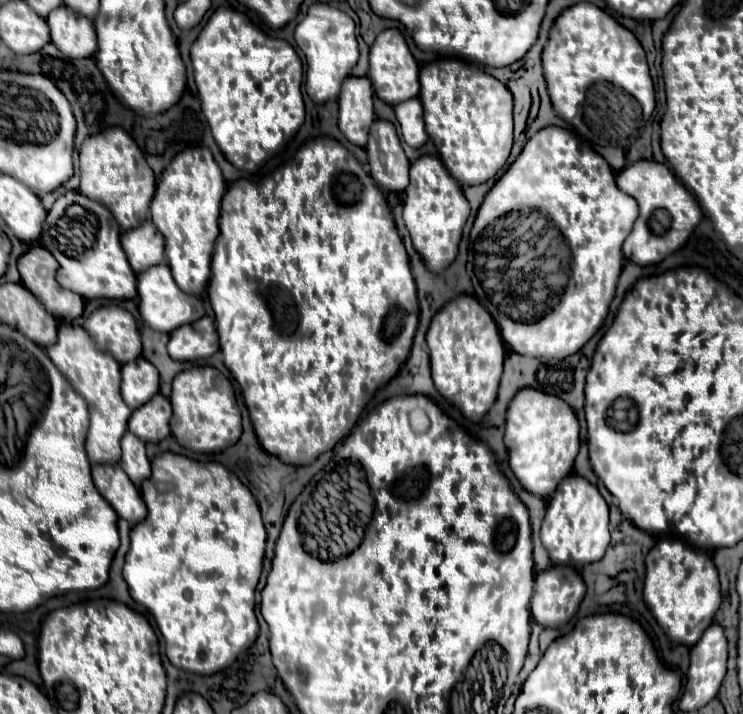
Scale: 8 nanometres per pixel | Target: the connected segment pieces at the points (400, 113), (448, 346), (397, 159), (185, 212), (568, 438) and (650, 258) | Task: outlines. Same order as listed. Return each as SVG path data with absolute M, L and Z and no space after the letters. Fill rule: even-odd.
M407 99L405 103L397 103L395 113L397 113L399 125L401 125L401 135L403 135L405 143L411 147L421 147L427 141L421 101Z
M459 295L433 317L433 323L427 331L427 347L437 391L455 403L467 419L479 421L497 397L505 357L503 339L489 311L485 311L475 297Z
M375 119L369 131L367 155L371 177L387 191L403 191L409 185L409 159L399 143L397 129L391 121Z
M189 147L173 157L157 183L151 203L151 219L165 237L165 255L175 283L193 295L201 295L209 281L209 265L219 235L219 207L225 193L225 179L207 147Z
M533 387L517 391L509 403L505 445L509 451L509 467L519 483L533 495L551 497L559 481L573 471L573 461L579 453L579 421L569 403L557 395L545 395Z
M641 159L623 167L617 173L617 187L635 197L639 203L637 223L623 243L623 253L633 263L651 265L663 261L669 253L673 253L687 241L701 219L701 207L697 199L693 199L693 195L663 163Z

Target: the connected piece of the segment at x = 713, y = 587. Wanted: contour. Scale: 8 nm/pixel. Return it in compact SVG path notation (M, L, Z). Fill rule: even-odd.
M659 539L645 559L643 597L669 639L693 647L721 605L720 582L711 555L701 549L697 553L677 539Z

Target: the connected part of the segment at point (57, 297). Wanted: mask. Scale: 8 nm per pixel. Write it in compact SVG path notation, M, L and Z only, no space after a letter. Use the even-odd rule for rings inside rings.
M29 247L19 257L17 267L21 273L21 283L45 305L51 315L71 321L83 313L83 299L73 291L65 291L65 287L55 281L59 263L45 247Z

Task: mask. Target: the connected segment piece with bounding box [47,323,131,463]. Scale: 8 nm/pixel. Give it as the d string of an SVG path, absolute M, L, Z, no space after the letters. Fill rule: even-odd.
M61 323L59 337L53 347L47 347L47 355L53 365L63 371L71 387L87 401L89 405L89 431L87 431L87 455L91 463L117 463L121 457L119 441L127 431L129 407L121 399L119 383L121 383L121 365L113 359L113 355L99 351L89 335L73 323Z

